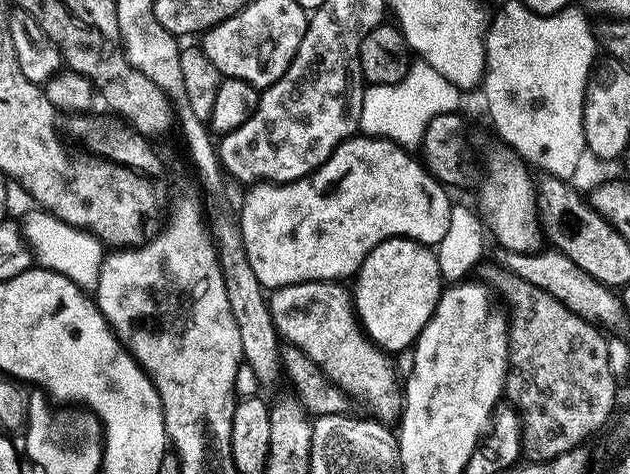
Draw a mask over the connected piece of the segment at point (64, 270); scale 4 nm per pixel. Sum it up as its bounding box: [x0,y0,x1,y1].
[24,208,104,291]

